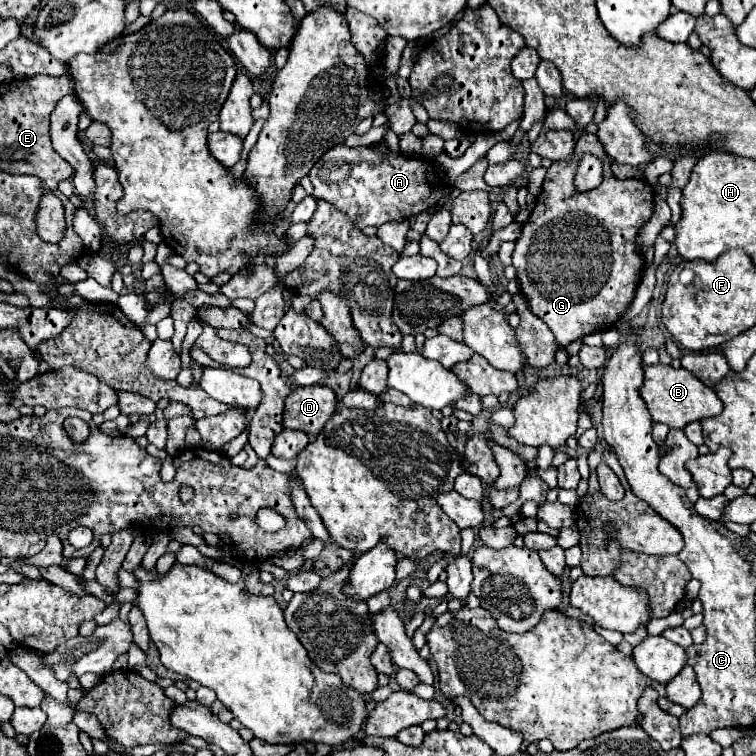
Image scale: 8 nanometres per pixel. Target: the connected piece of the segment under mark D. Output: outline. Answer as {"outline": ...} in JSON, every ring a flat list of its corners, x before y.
{"outline":[[322,385,296,387,284,407,284,427,316,437,336,411,336,395]]}

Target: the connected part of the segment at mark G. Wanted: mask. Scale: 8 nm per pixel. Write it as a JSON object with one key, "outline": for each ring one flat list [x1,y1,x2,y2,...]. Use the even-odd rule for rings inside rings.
{"outline":[[580,133,572,159,554,161,546,171,542,193,516,241,512,265,518,269,530,311,550,327,560,347,590,333,612,329,632,305,646,267,636,239,652,209,652,185,640,179,616,179,594,133],[584,153,592,153,604,163,604,179,596,189,576,193,574,175]]}

